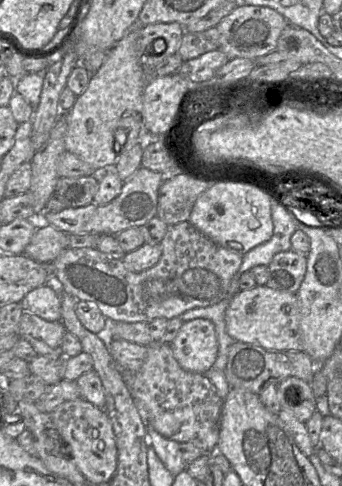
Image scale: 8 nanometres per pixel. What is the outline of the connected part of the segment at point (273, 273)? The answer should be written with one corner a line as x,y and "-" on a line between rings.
290,249
274,255
268,265
266,286
296,294
306,273
307,256

